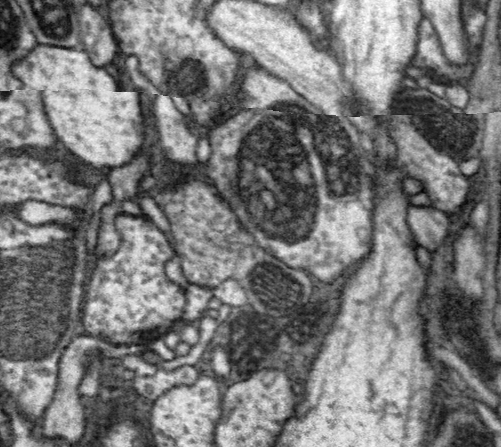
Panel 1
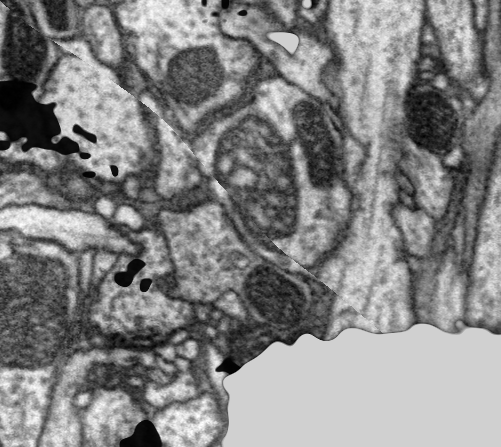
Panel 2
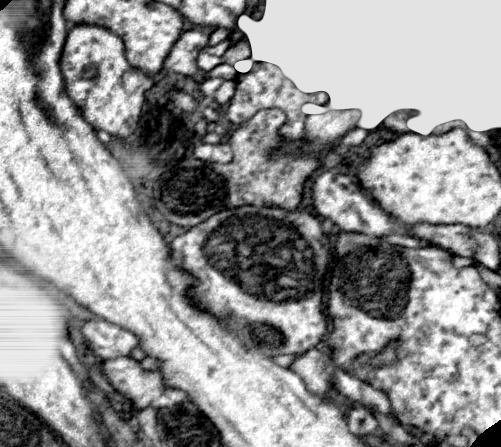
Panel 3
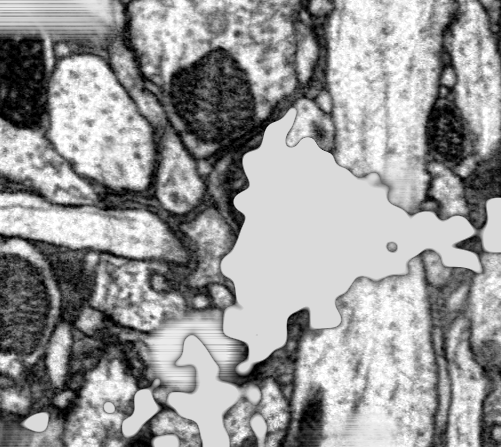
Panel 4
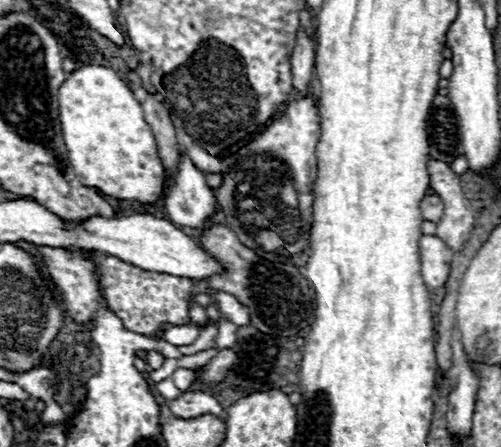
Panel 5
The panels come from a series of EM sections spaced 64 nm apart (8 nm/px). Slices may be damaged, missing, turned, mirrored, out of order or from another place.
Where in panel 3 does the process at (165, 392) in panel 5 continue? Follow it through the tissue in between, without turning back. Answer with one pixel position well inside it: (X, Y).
(206, 63)

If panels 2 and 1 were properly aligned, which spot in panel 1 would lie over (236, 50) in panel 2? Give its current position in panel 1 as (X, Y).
(234, 58)

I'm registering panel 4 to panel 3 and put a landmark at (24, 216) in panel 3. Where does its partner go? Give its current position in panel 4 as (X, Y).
(398, 395)

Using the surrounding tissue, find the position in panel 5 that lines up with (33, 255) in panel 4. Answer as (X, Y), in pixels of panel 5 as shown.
(38, 261)

